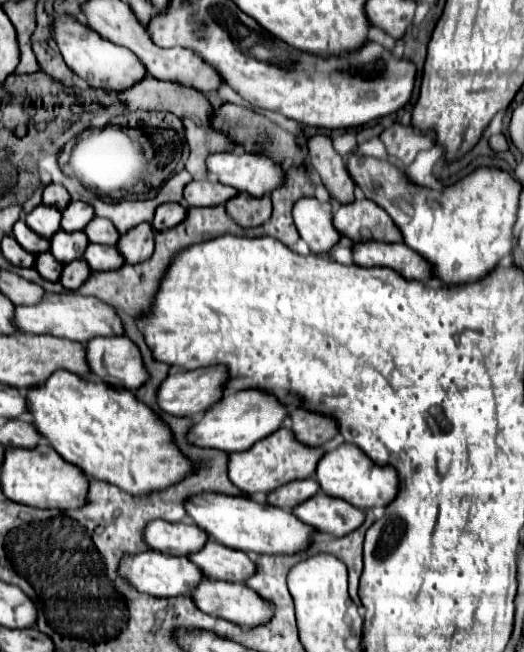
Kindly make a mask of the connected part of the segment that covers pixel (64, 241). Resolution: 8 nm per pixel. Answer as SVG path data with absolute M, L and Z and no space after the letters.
M59 231L51 237L51 253L63 265L71 263L77 257L81 259L87 245L89 245L89 239L85 237L85 231L75 231L75 233Z

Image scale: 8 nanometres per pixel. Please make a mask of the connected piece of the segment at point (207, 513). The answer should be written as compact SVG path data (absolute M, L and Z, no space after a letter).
M199 493L187 499L185 509L201 529L215 537L215 541L245 553L295 555L309 549L309 545L313 543L313 535L317 533L311 525L301 523L291 511L273 507L269 503L259 503L245 495L233 497L223 493Z

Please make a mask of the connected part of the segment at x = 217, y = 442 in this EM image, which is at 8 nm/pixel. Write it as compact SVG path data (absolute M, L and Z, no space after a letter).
M245 389L245 391L227 391L219 403L215 403L203 417L195 421L189 431L189 441L199 447L215 447L227 453L247 451L259 439L277 431L287 417L287 409L273 399L273 395L261 389Z

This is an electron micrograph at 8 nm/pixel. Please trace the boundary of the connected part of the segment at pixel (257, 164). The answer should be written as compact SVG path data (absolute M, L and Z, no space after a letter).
M245 151L215 153L207 159L207 169L221 183L239 191L247 191L253 197L271 193L283 185L285 173L267 155L255 155Z

